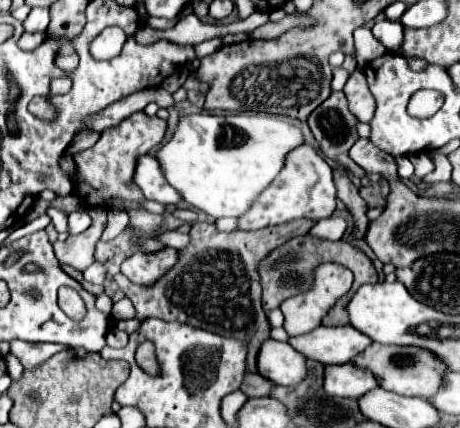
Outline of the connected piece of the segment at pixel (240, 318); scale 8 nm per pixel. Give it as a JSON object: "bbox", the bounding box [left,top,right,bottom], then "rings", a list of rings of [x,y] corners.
{"bbox":[112,219,314,371],"rings":[[[298,219],[292,223],[276,225],[276,227],[266,227],[258,231],[230,231],[230,233],[220,233],[212,223],[192,223],[190,229],[190,243],[178,251],[178,263],[166,271],[164,277],[160,277],[152,285],[136,285],[128,281],[122,273],[114,275],[112,279],[118,283],[118,287],[130,295],[130,301],[136,309],[136,319],[144,321],[148,317],[160,317],[164,321],[180,321],[180,323],[190,323],[194,327],[218,333],[222,337],[230,339],[242,339],[246,345],[246,371],[256,371],[256,355],[260,349],[260,343],[264,343],[270,337],[270,323],[266,319],[266,313],[260,305],[260,277],[258,277],[258,263],[276,247],[284,245],[290,241],[294,235],[306,235],[314,221],[310,219]]]}

